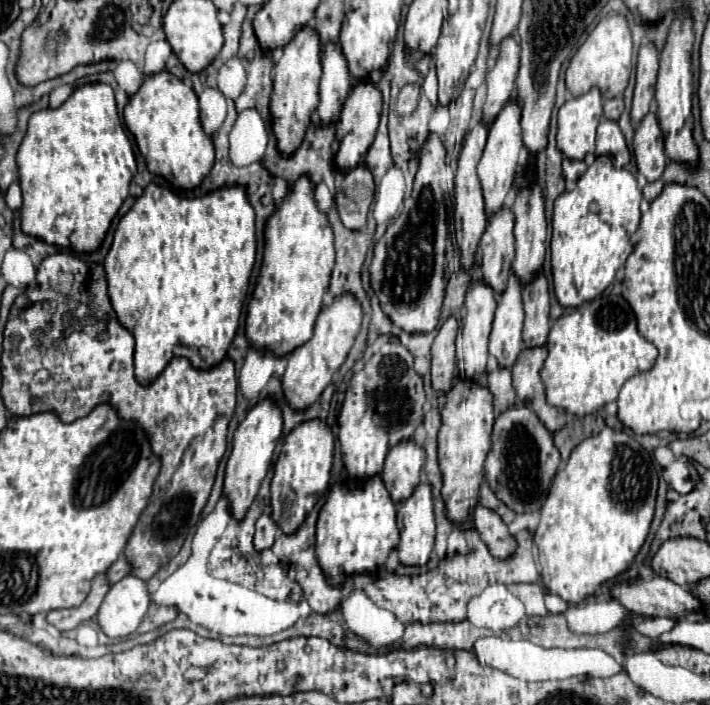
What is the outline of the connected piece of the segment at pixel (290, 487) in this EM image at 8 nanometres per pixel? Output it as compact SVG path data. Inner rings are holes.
M317 418L299 424L289 436L283 438L283 450L275 464L275 476L271 482L271 518L285 534L295 534L299 530L315 502L327 490L333 450L333 434L327 424Z

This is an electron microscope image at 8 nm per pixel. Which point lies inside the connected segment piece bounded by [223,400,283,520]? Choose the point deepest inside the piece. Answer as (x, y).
(253, 444)

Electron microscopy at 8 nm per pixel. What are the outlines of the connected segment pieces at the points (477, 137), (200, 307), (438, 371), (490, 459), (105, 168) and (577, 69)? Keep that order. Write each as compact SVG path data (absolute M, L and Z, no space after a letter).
M475 126L467 136L465 136L465 144L457 162L457 172L455 172L455 240L459 244L461 250L461 268L469 270L475 264L475 256L477 256L477 248L479 248L479 240L485 232L487 226L487 216L485 216L485 202L483 202L483 192L481 192L481 182L477 176L477 162L483 154L487 142L487 128Z
M149 184L143 190L143 196L139 196L137 202L133 204L133 208L119 220L119 224L115 228L111 250L103 262L113 310L117 312L119 322L135 338L135 378L141 386L151 384L173 358L189 358L193 368L209 370L209 368L217 366L227 356L227 350L229 350L233 336L237 332L237 326L239 326L239 316L241 316L245 296L247 296L253 264L255 264L255 212L253 212L253 208L245 196L243 186L225 186L225 188L219 188L219 190L205 194L201 198L185 198L185 196L179 196L177 192L163 188L163 186L157 186L157 184Z
M449 318L431 348L433 354L433 364L431 364L431 382L433 390L437 394L447 394L451 390L453 378L455 378L455 338L457 338L457 320Z
M517 404L497 416L491 440L493 448L485 460L485 480L489 482L493 494L517 514L539 512L561 464L561 454L553 444L553 434L527 406Z
M101 82L85 84L75 88L63 106L35 112L29 118L29 128L19 146L16 161L23 190L21 230L59 248L71 248L73 252L85 254L95 252L103 242L113 216L127 198L135 174L133 146L121 128L113 88Z
M611 14L601 18L595 30L587 36L587 40L581 44L581 48L569 62L569 68L565 72L567 90L573 96L581 96L583 92L589 92L593 86L597 86L603 92L603 100L621 96L631 76L631 52L633 44L625 16Z

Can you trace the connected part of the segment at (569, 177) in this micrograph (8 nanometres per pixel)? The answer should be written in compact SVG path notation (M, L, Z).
M563 158L563 176L565 176L565 180L567 180L567 190L571 190L571 188L577 184L579 176L581 176L585 170L587 170L587 166L585 166L583 160Z

